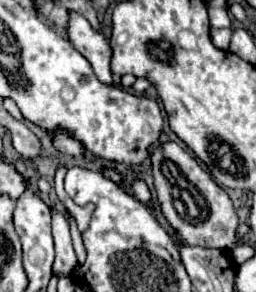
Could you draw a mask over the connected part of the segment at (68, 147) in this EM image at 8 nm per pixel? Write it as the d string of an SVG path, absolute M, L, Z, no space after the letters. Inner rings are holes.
M52 130L48 132L50 138L52 138L52 144L54 148L60 152L60 154L68 154L68 156L74 156L74 158L80 158L84 156L84 146L80 140L76 140L68 130Z

